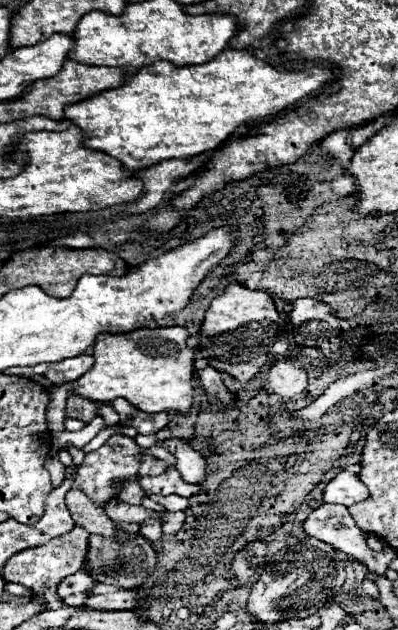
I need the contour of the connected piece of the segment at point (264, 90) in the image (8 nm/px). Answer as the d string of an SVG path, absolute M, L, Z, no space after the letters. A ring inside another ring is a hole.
M226 48L198 66L178 68L164 60L144 66L124 86L66 106L64 118L82 130L84 146L110 154L124 170L138 172L160 160L214 152L240 124L282 112L320 88L330 76L330 70L318 66L302 72L280 72L248 50Z

